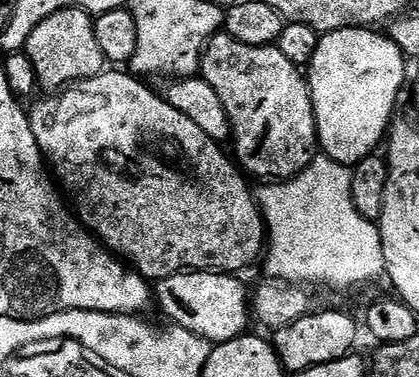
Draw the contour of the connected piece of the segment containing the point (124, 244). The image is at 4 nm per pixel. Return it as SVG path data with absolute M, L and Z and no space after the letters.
M104 71L73 87L67 87L53 95L43 96L43 101L35 100L33 102L35 105L29 106L28 116L32 135L36 135L36 143L40 147L43 157L46 158L47 166L52 170L57 184L64 190L78 220L111 253L117 255L123 262L129 263L143 277L154 283L164 280L165 277L187 271L217 271L238 275L243 272L241 269L246 269L249 265L256 264L257 261L259 264L268 245L268 234L266 222L262 220L262 211L258 207L255 190L253 188L250 190L249 183L251 184L251 182L244 176L243 170L236 164L235 158L229 152L226 154L222 150L225 148L219 142L208 139L208 135L204 135L204 131L200 131L200 127L196 127L196 123L192 123L192 119L188 119L188 115L176 111L176 107L169 105L165 96L158 94L157 97L145 83L147 83L145 80L126 71Z

